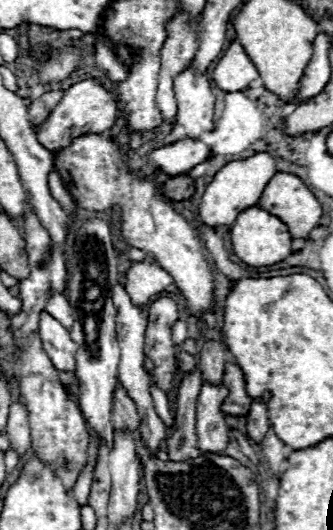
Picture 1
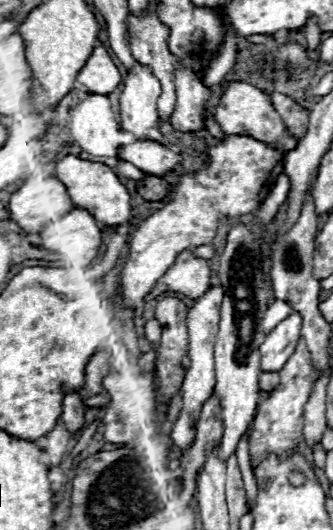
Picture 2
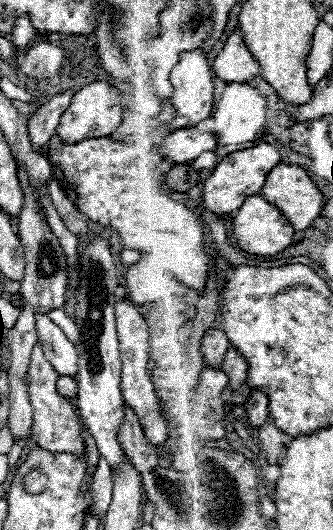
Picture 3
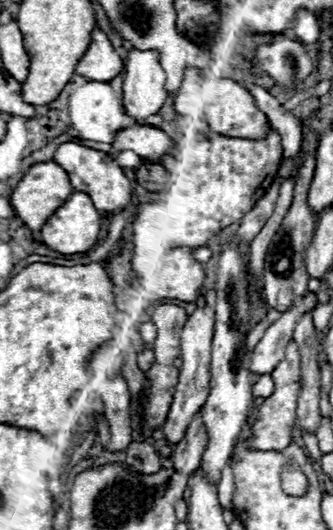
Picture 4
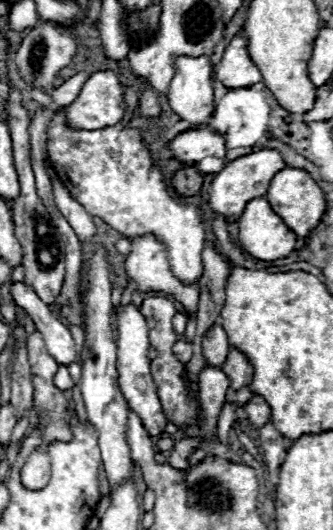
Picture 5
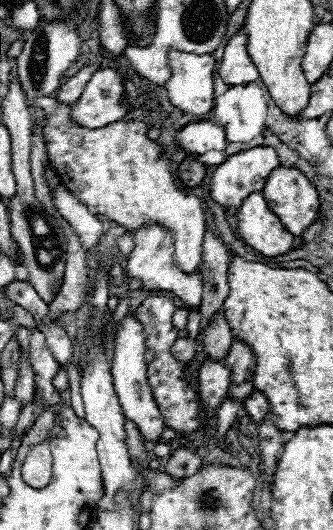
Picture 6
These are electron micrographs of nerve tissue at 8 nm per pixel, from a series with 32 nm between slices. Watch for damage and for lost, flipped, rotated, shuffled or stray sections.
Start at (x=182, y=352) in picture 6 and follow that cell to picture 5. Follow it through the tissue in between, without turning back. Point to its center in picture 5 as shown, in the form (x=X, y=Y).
(x=183, y=350)

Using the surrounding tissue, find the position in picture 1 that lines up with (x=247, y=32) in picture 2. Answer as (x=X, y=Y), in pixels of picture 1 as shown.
(x=85, y=26)

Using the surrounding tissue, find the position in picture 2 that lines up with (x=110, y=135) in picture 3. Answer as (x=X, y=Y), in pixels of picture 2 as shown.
(x=225, y=133)

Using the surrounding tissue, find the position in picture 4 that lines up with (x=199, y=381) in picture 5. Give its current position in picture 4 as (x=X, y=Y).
(x=129, y=388)

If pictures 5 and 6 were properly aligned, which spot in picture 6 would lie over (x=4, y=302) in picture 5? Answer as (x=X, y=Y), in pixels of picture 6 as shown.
(x=5, y=302)

